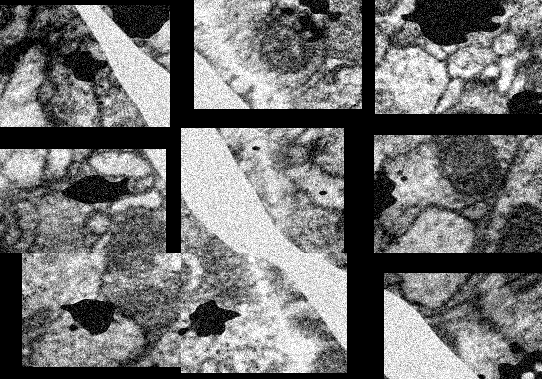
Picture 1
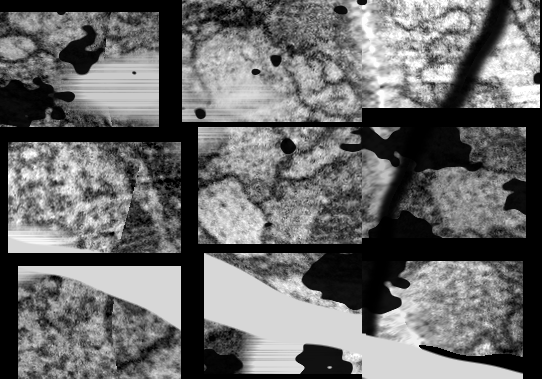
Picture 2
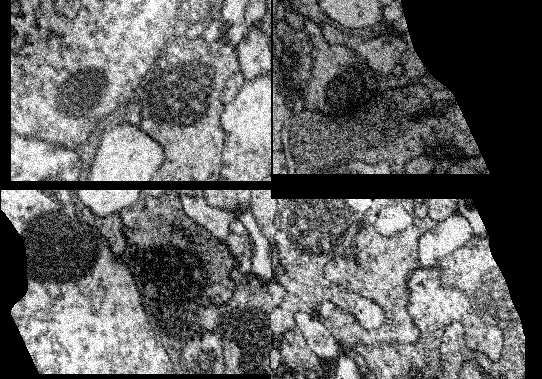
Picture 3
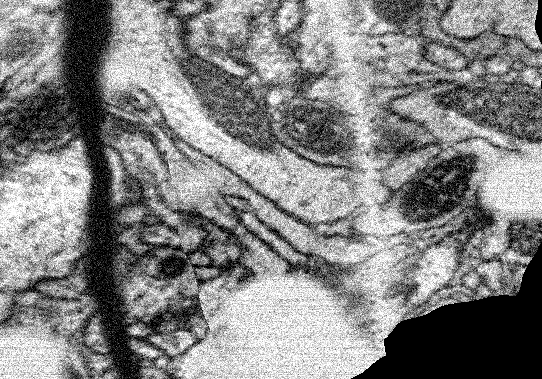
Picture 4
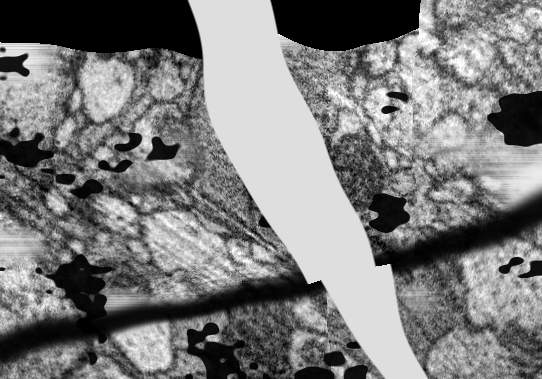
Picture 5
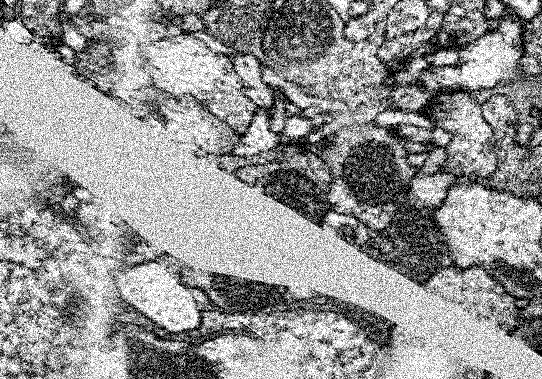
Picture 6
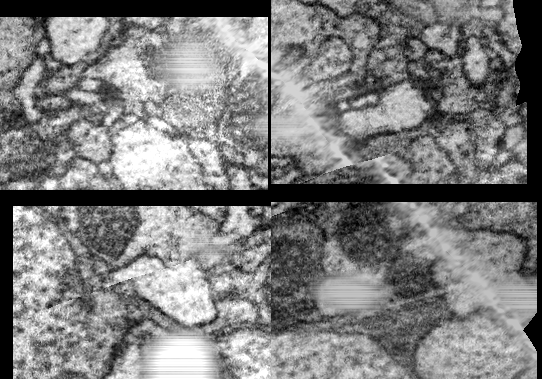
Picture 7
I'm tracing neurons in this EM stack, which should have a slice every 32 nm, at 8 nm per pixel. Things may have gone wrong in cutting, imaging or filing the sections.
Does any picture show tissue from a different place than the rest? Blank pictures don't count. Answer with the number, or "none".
4

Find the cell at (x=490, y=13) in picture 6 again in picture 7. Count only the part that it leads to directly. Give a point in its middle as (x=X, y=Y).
(x=416, y=50)

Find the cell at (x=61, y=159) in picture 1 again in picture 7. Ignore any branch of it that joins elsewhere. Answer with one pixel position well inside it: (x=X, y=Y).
(x=368, y=99)

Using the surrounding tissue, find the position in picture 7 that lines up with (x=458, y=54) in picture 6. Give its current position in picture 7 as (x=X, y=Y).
(x=382, y=98)

